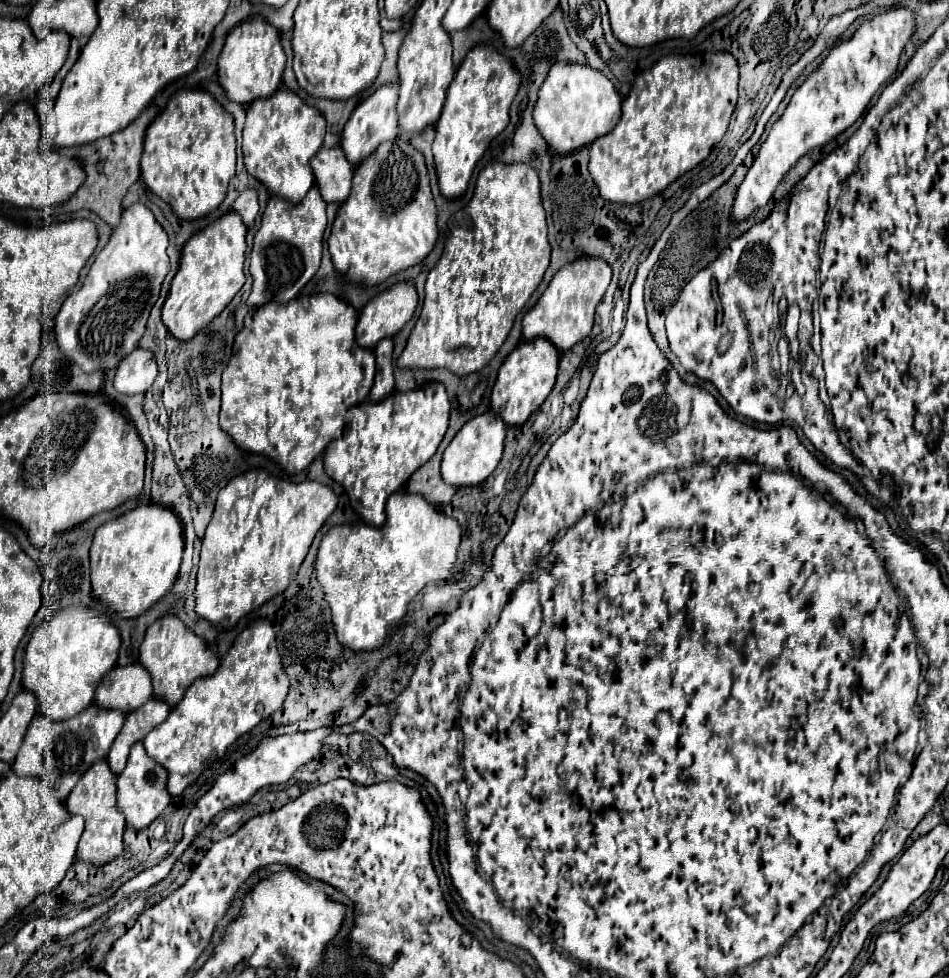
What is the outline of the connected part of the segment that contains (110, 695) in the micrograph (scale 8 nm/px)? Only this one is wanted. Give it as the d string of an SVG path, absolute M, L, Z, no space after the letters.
M140 664L116 666L96 688L96 704L130 714L152 698L152 678Z

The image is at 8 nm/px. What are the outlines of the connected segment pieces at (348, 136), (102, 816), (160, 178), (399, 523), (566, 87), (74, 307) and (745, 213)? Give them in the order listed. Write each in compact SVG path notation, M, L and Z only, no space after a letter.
M386 84L378 88L372 96L368 96L364 102L358 104L358 108L352 112L350 120L344 126L342 132L342 150L352 166L360 164L364 158L368 158L382 142L394 140L398 136L398 122L396 122L396 100L398 100L398 84Z
M106 760L96 762L96 766L92 766L92 770L88 770L84 778L80 778L80 782L74 786L72 794L66 800L66 810L70 814L80 814L86 822L84 834L78 842L78 858L82 862L92 866L104 866L122 854L122 834L126 820L116 806L116 776L108 770Z
M180 90L176 92L166 110L150 124L144 140L144 154L140 160L144 184L172 206L174 214L182 220L196 220L214 212L226 198L228 184L236 172L236 138L234 118L216 102L206 90Z
M394 492L386 502L386 524L376 528L368 524L334 526L324 534L316 556L316 578L324 588L326 600L332 608L334 630L338 642L352 650L374 650L384 644L392 630L406 614L408 602L428 584L450 578L456 560L456 550L462 540L460 526L454 518L442 516L434 506L424 502L420 494Z
M556 64L538 90L534 122L550 150L570 154L608 134L620 120L620 104L622 100L614 84L602 72L580 64Z
M132 204L130 208L122 212L120 224L112 230L110 242L104 246L104 250L96 256L94 264L90 266L90 272L82 288L64 300L60 312L56 314L56 328L54 328L56 340L60 350L68 358L72 358L86 374L96 370L116 368L118 362L126 358L138 346L138 340L144 334L150 310L160 296L160 286L170 270L166 248L168 248L168 234L156 222L152 210L144 204Z
M892 8L874 16L872 20L866 20L850 40L830 50L820 68L814 70L794 92L784 114L774 122L768 138L760 146L754 164L736 192L732 204L732 222L742 222L758 208L766 206L784 174L808 150L828 144L862 116L876 90L896 72L898 58L904 50L904 44L914 34L914 28L916 22L910 8Z

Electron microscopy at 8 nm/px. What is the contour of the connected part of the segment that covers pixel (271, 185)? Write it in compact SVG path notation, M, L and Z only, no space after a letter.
M278 90L270 98L252 102L244 126L244 164L250 176L260 180L270 194L276 194L290 204L298 204L300 198L312 188L314 174L310 158L320 150L326 134L326 120L316 108L310 108L292 90Z

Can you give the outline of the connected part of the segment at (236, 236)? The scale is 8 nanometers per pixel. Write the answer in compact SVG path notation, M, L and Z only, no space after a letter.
M236 212L224 214L184 244L180 268L162 306L162 320L174 338L184 342L194 338L230 304L244 284L244 252L246 226Z

